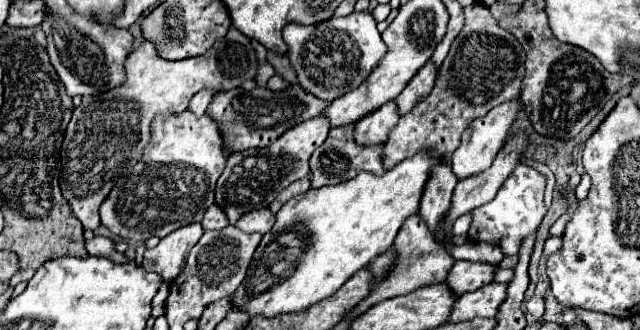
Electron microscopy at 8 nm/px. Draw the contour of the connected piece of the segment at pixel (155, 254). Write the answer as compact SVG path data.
M196 222L194 226L184 226L182 230L176 230L174 234L168 234L166 238L160 240L156 248L144 252L142 266L148 272L162 274L166 282L172 282L184 270L188 252L198 244L202 234L204 230L200 222Z

